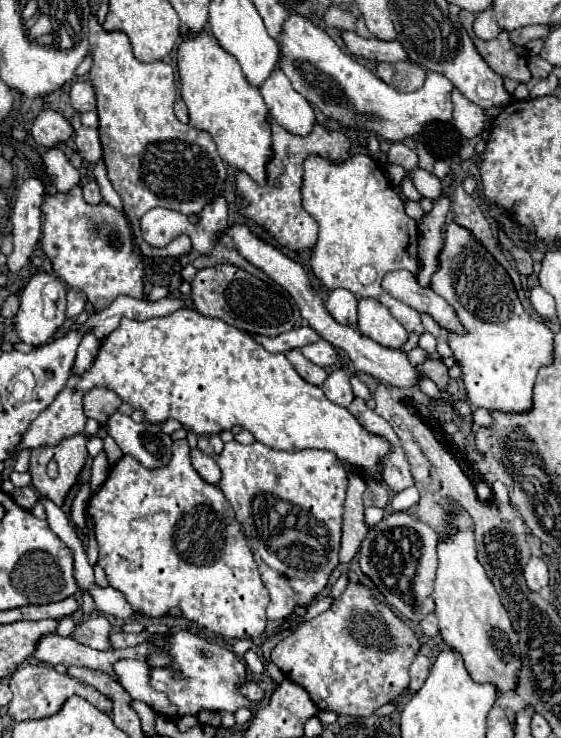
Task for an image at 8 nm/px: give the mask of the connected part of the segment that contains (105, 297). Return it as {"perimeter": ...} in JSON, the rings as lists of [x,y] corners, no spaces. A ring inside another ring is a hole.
{"perimeter":[[[76,186],[66,194],[46,196],[42,214],[40,246],[52,262],[52,270],[68,286],[86,292],[96,312],[104,310],[122,294],[146,298],[142,254],[134,248],[134,236],[124,212],[118,212],[110,204],[92,206],[84,202],[82,188]]]}

